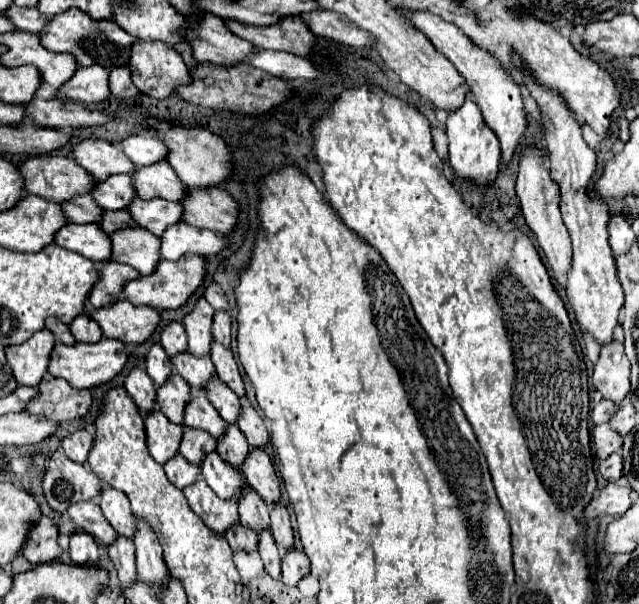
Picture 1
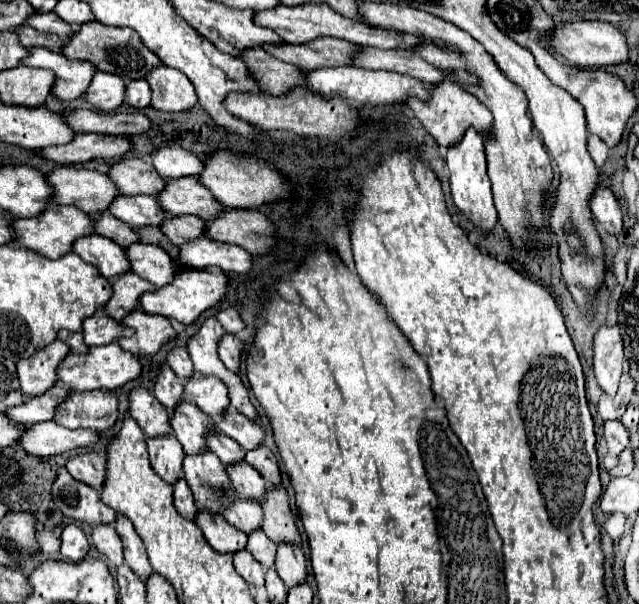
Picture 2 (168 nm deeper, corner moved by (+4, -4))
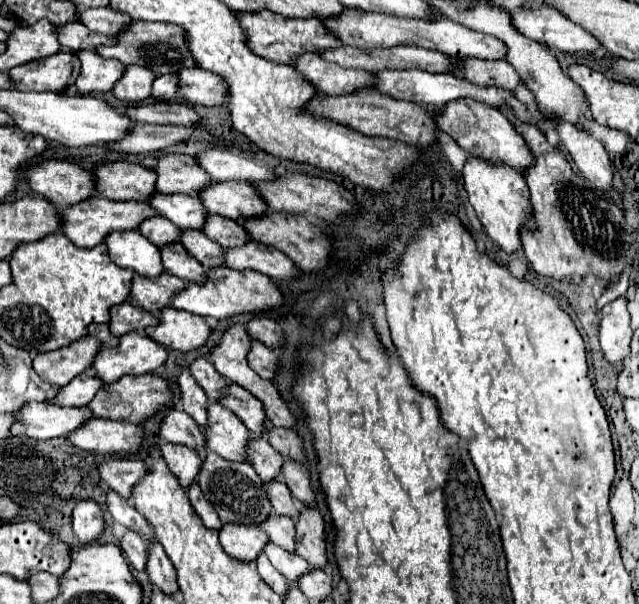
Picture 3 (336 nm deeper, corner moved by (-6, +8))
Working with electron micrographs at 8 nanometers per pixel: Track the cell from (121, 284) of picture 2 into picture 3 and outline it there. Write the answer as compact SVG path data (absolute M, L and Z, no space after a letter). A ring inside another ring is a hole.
M163 272L155 280L135 274L131 298L137 306L145 308L147 312L159 314L165 306L171 306L171 296L175 296L175 292L181 292L185 286L187 284L181 278L169 276L167 272Z

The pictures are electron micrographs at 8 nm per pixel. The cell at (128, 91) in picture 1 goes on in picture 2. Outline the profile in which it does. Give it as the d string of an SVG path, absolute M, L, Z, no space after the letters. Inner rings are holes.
M131 80L125 86L125 104L141 110L145 106L149 106L151 102L151 90L149 84L145 80Z

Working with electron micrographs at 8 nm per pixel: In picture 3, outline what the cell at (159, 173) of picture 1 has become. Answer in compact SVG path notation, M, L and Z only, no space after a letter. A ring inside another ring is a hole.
M213 182L201 192L201 200L207 212L231 220L249 220L267 212L265 200L249 182Z

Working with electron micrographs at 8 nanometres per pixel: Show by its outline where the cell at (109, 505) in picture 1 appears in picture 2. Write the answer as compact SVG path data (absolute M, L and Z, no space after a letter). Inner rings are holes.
M117 512L117 524L113 524L113 526L115 526L117 534L121 536L127 566L133 568L133 572L145 580L151 574L151 566L149 566L149 560L147 560L145 546L143 546L139 534L135 532L131 520L127 516L123 516L123 514Z

